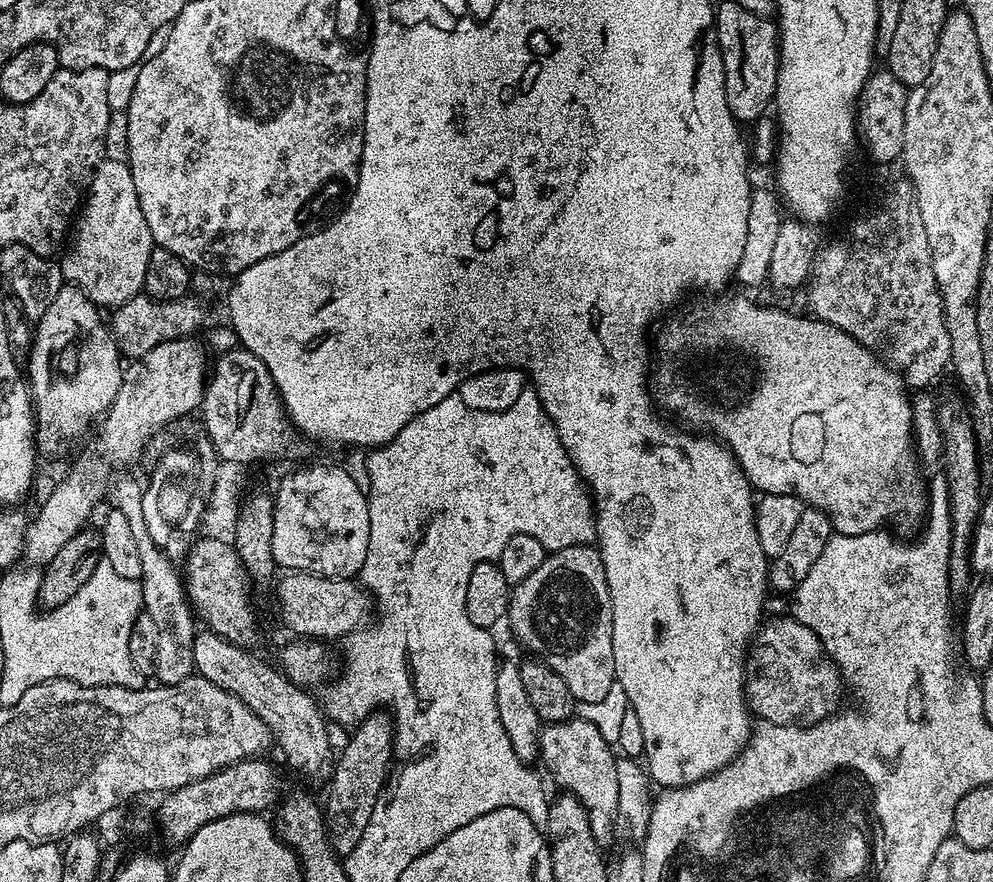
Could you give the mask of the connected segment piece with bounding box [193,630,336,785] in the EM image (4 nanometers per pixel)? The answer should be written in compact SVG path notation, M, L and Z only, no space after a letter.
M200 630L195 633L194 640L194 669L199 675L205 676L210 682L214 682L214 686L218 686L222 690L226 690L230 694L234 694L234 698L242 701L247 708L254 714L258 714L258 718L262 718L262 722L268 727L268 731L272 733L275 747L280 747L280 752L284 755L284 760L297 772L300 776L305 776L314 783L323 785L331 775L335 768L335 751L330 744L330 736L326 717L318 707L318 700L312 697L311 691L301 688L299 685L290 683L288 677L275 667L270 668L264 661L259 660L256 656L251 656L248 650L241 645L232 644L229 640L223 638L216 632Z

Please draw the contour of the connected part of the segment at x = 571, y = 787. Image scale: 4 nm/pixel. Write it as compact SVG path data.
M571 718L545 723L540 729L539 763L544 763L545 770L552 775L553 782L560 790L578 798L588 815L590 831L602 846L608 846L612 840L612 831L618 828L617 759L613 745L590 722Z

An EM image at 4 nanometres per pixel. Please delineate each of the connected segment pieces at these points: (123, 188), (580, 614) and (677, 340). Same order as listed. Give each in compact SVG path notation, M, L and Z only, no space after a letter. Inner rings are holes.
M123 159L101 160L92 175L92 183L88 186L82 211L74 224L74 231L67 241L68 253L65 254L64 260L59 261L65 281L69 285L81 288L101 309L115 310L130 298L141 295L146 278L146 262L150 262L153 247L150 226L146 226L146 218L142 218L142 206L138 206L138 190L134 190L134 178L127 163Z
M591 544L570 546L566 550L549 552L542 566L534 574L522 578L511 589L506 624L512 627L512 636L524 648L533 652L546 667L558 674L570 688L576 702L600 702L616 682L614 670L614 642L612 641L612 607L610 590L606 586L606 570L599 547Z
M736 296L733 300L724 301L720 301L720 298L700 298L697 304L683 308L673 311L659 325L661 328L656 336L656 348L654 344L655 395L664 396L665 410L673 412L681 420L679 421L681 425L704 434L715 433L720 443L725 444L734 454L741 470L746 474L748 483L757 493L799 496L805 505L820 508L828 514L833 533L838 536L857 536L883 529L884 523L891 516L907 510L908 503L912 503L908 508L909 518L918 519L917 521L921 519L926 508L926 488L925 485L924 488L920 485L920 476L916 473L912 400L907 396L909 393L906 391L904 378L899 372L892 371L875 352L857 344L854 338L850 338L850 334L838 330L838 326L828 324L825 320L817 320L808 314L791 316L780 308L763 308L762 305L755 304L744 296Z

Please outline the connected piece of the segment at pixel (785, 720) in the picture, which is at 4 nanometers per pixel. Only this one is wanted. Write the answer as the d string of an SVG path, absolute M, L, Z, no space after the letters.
M791 614L763 621L750 648L750 675L744 681L744 698L748 701L753 717L759 718L766 724L801 726L827 721L841 707L840 688L842 692L840 669L833 664L832 657L824 651L822 642L814 634L814 630L799 624Z

